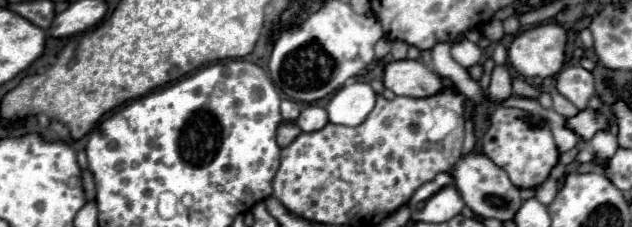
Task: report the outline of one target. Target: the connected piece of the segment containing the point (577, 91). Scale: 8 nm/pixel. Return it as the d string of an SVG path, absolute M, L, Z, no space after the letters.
M578 65L564 67L556 77L556 89L572 101L578 109L588 107L588 99L596 95L594 91L594 75Z

